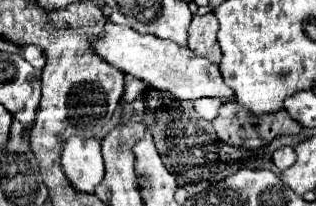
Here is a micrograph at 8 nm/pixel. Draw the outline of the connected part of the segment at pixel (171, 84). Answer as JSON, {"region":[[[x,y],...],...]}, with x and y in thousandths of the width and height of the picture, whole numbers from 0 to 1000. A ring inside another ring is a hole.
{"region":[[[332,92],[326,160],[288,180],[294,238],[345,316],[377,345],[459,393],[472,422],[503,442],[535,442],[554,481],[630,481],[630,471],[693,471],[725,490],[737,442],[706,403],[693,325],[623,277],[598,228],[566,228],[535,189],[503,189],[491,170],[446,170],[402,121],[370,121]]]}

